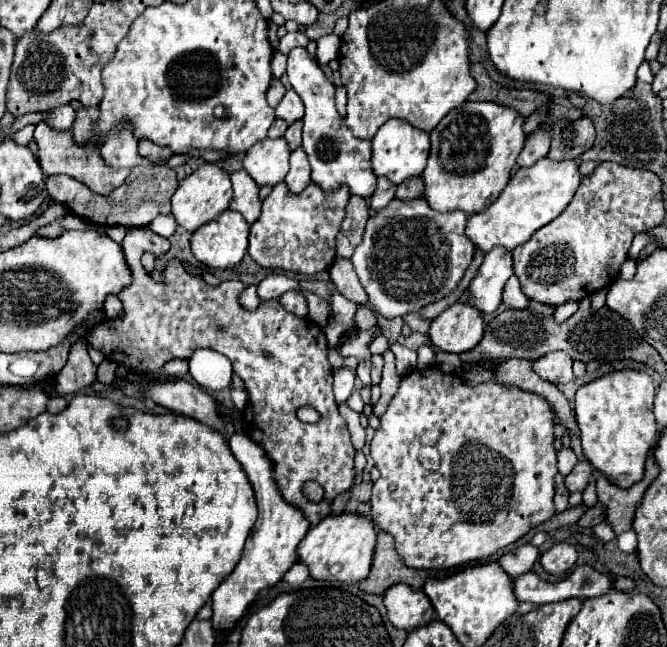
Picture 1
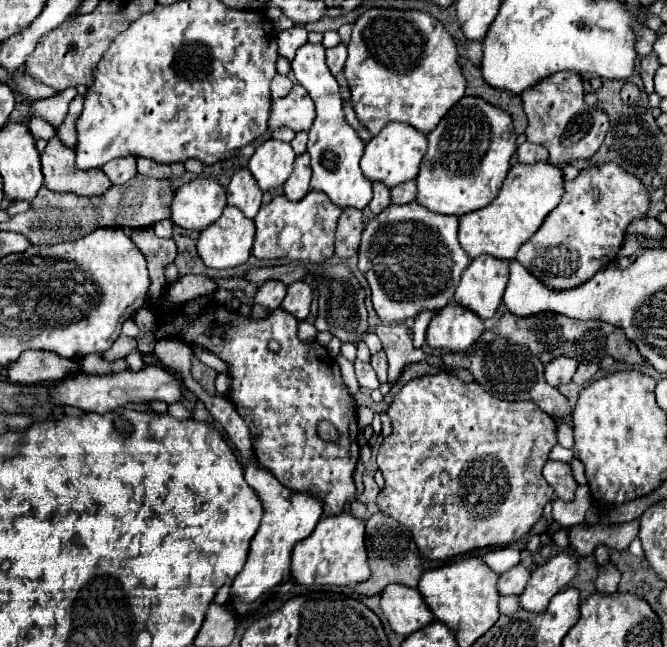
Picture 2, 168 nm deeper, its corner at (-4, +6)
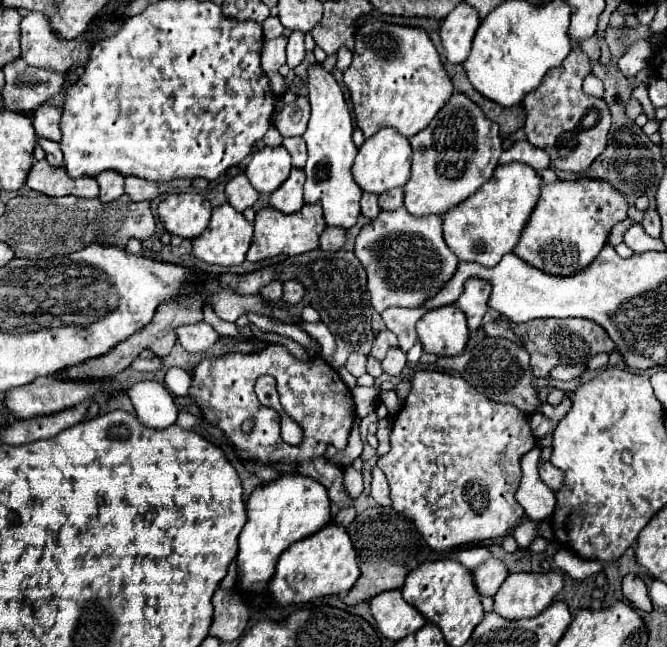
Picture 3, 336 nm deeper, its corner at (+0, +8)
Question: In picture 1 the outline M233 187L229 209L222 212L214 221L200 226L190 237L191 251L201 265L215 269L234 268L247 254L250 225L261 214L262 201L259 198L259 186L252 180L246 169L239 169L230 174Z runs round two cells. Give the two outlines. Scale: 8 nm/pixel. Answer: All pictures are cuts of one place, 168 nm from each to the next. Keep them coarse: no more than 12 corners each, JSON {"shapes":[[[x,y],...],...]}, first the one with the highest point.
{"shapes":[[[246,169],[230,174],[229,209],[251,225],[261,214],[259,186]],[[226,209],[192,233],[192,255],[234,268],[247,254],[242,214]]]}

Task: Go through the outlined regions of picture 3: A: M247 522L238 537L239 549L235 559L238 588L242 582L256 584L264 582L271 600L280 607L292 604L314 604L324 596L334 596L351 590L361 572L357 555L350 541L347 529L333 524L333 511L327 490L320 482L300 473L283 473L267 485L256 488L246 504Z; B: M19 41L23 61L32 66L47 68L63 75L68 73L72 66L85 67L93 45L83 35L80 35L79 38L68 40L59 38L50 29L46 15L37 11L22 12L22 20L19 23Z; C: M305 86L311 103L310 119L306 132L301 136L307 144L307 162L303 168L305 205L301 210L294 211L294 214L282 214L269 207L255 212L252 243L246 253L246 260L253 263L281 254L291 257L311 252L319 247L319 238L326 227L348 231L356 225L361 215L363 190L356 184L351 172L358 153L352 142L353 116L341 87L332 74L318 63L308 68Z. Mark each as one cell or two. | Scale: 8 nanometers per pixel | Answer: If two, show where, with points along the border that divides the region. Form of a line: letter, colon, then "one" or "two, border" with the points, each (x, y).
A: two, border (331, 522), (289, 545), (280, 554), (274, 571), (265, 584)
B: one
C: two, border (305, 205), (318, 204), (321, 207), (322, 220), (326, 226)

